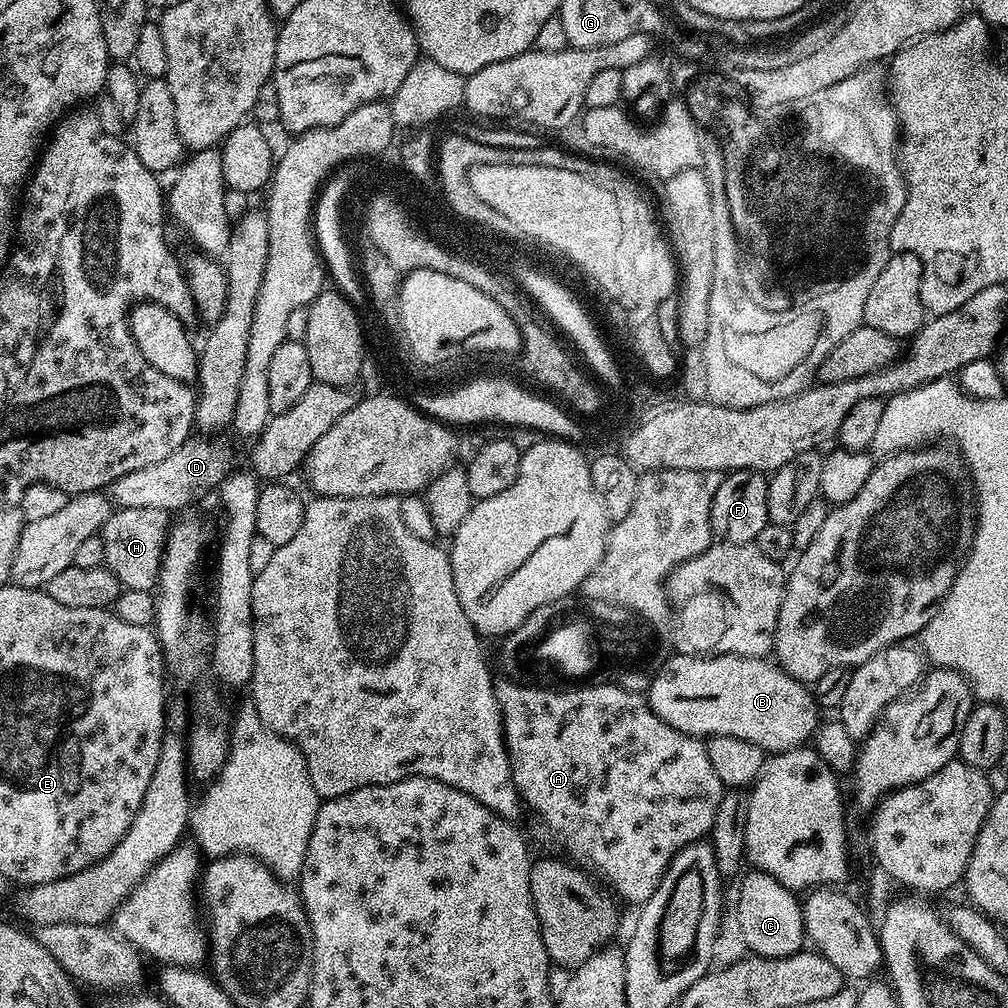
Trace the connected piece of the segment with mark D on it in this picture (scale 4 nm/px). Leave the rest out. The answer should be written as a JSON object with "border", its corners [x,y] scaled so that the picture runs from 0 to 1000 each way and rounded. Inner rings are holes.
{"border":[[[198,435],[202,437],[194,436],[187,436],[177,446],[173,446],[168,453],[163,454],[160,458],[153,458],[150,462],[143,462],[138,466],[123,470],[121,474],[117,474],[113,479],[107,481],[105,488],[112,501],[125,505],[152,503],[166,508],[173,508],[173,506],[185,503],[191,494],[200,492],[209,485],[210,487],[215,485],[231,463],[230,450],[227,444],[220,438],[206,438],[204,437],[207,436],[204,435]]]}

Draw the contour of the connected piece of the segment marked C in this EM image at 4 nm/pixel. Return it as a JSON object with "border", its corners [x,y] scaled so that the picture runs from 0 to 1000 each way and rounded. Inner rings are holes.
{"border":[[[739,864],[734,875],[734,886],[730,889],[730,917],[741,943],[760,950],[780,950],[795,943],[800,937],[795,890],[759,865]]]}

